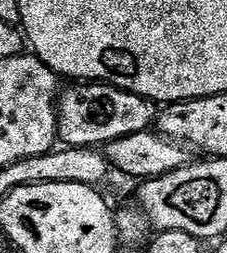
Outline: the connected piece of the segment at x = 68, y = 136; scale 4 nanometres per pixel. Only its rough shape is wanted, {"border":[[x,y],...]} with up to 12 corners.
{"border":[[78,84],[58,99],[58,142],[104,148],[150,130],[149,98]]}

